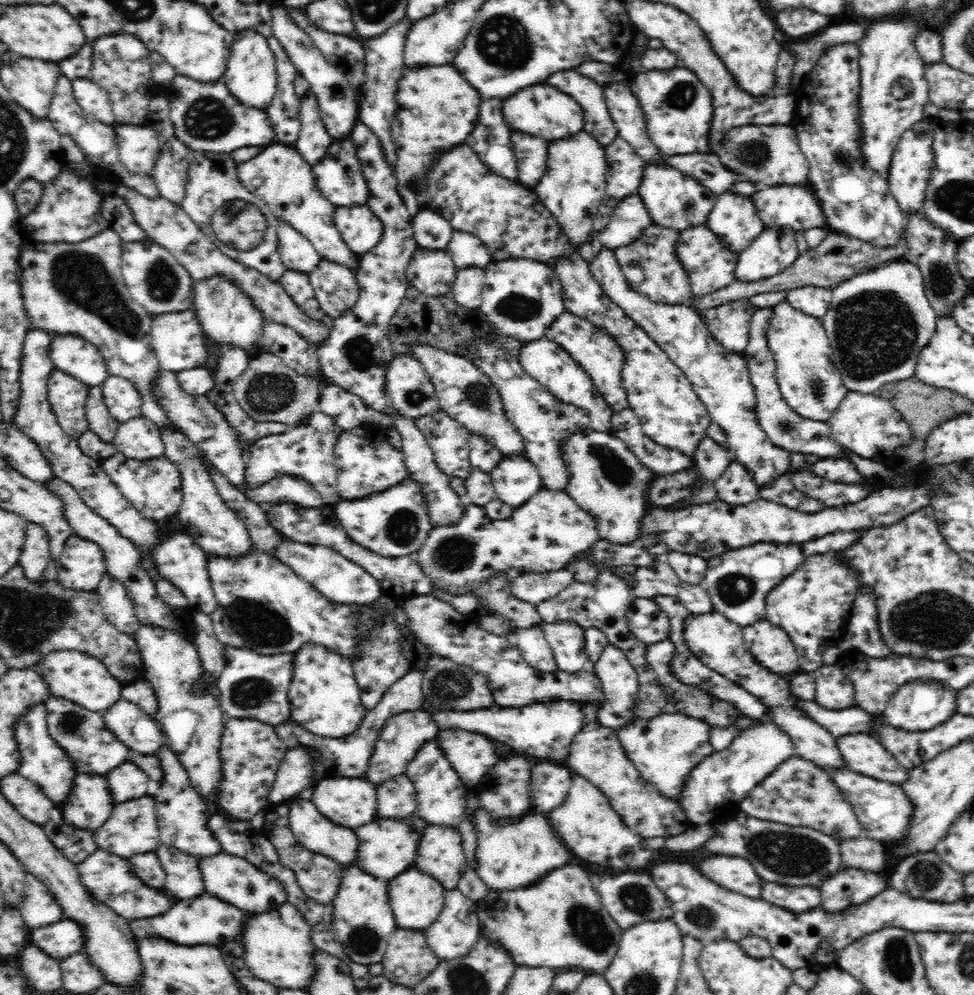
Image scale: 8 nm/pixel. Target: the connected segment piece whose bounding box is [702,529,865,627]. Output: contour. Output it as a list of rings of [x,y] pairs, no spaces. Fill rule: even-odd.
[[[864,529],[861,531],[850,532],[833,532],[828,533],[826,536],[809,540],[808,542],[800,544],[774,544],[774,543],[756,543],[738,549],[731,549],[730,551],[723,552],[722,554],[712,556],[707,559],[707,569],[705,570],[705,578],[702,586],[708,589],[708,594],[711,596],[711,603],[713,610],[721,612],[728,620],[734,624],[742,627],[750,626],[762,620],[766,616],[766,600],[769,592],[776,588],[778,584],[782,583],[784,579],[791,576],[796,569],[808,558],[814,555],[820,556],[824,553],[846,550],[854,540],[858,540]]]

